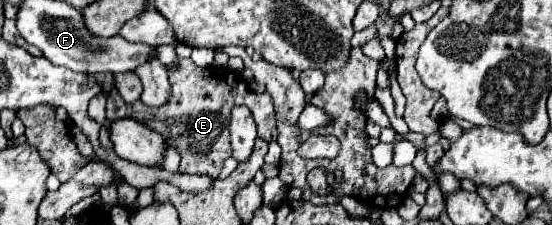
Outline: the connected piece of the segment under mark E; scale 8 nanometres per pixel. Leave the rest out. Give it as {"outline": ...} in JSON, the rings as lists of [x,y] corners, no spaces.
{"outline":[[[191,58],[179,60],[179,70],[169,70],[169,82],[171,82],[171,102],[167,106],[161,106],[159,110],[151,110],[149,106],[143,106],[143,102],[135,102],[127,106],[123,98],[119,98],[119,92],[113,88],[107,94],[107,120],[121,120],[121,118],[133,118],[147,128],[163,134],[171,146],[175,146],[181,154],[179,172],[183,174],[207,174],[209,178],[217,178],[221,172],[221,164],[231,156],[231,144],[229,144],[229,132],[227,132],[227,120],[231,120],[231,108],[237,104],[247,107],[260,107],[252,109],[258,128],[258,137],[273,142],[277,140],[277,122],[275,122],[275,110],[271,96],[255,94],[247,80],[243,80],[239,74],[231,72],[229,68],[199,68]]]}

